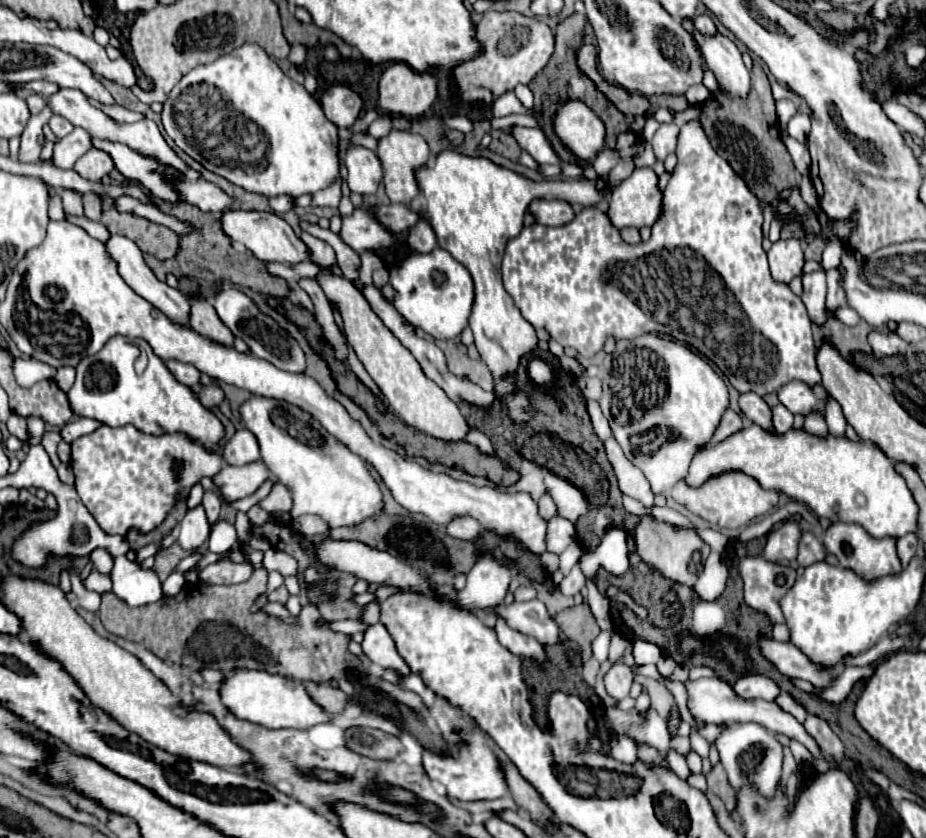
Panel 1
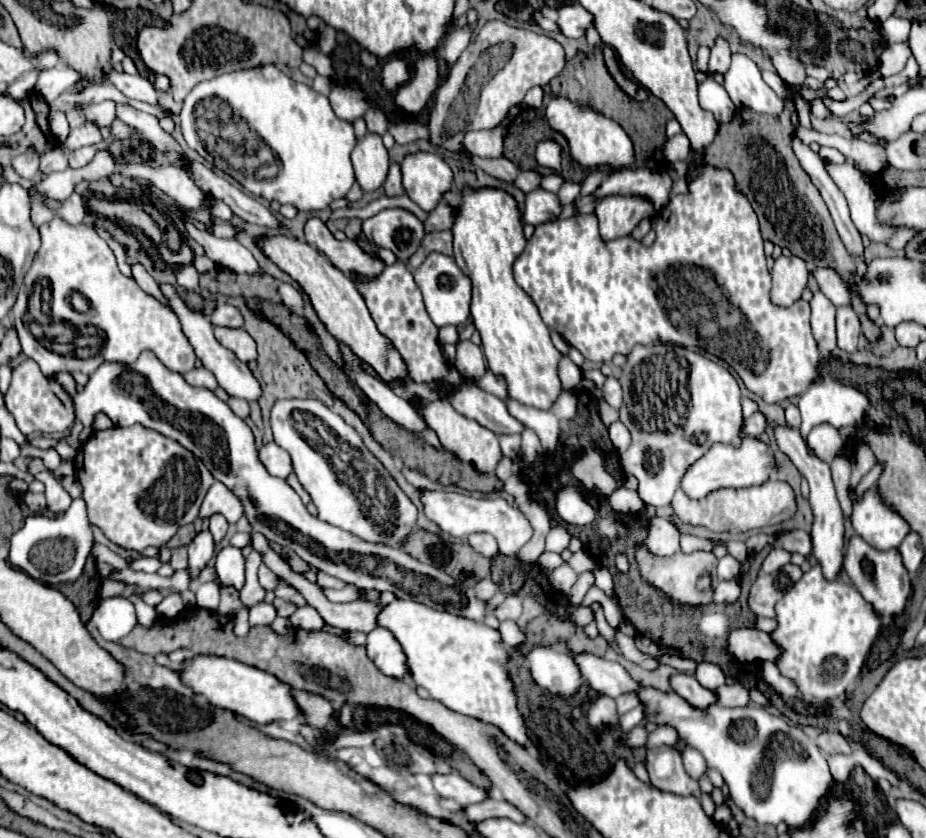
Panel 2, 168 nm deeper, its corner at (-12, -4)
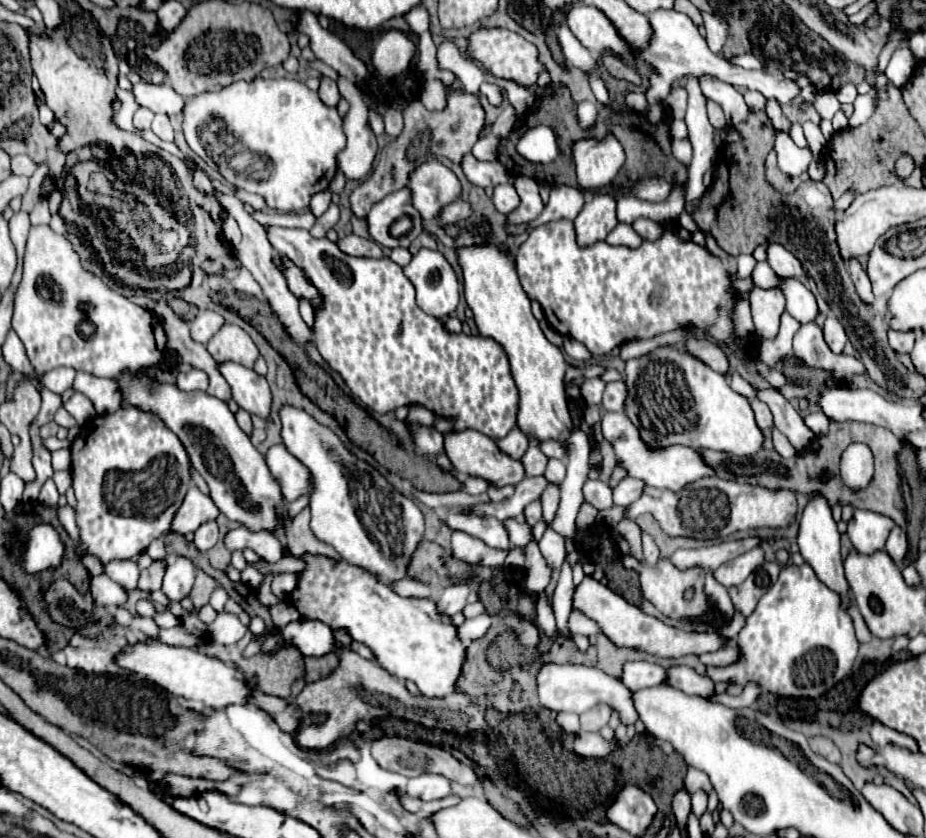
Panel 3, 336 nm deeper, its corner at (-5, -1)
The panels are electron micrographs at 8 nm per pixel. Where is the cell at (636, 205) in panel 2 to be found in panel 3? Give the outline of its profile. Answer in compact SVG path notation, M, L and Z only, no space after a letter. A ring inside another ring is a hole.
M593 195L573 219L573 225L579 247L589 247L597 241L603 241L617 225L615 199L609 195Z

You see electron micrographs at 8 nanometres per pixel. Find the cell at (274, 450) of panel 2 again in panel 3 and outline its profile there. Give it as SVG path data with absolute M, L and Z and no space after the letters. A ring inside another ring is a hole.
M283 445L269 449L265 457L271 475L279 481L285 501L295 501L299 495L311 493L311 473L309 469L293 457Z

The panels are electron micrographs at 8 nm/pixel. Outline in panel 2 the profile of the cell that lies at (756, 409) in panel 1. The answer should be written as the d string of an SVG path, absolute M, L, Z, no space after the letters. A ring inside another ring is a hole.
M774 424L774 436L776 436L778 448L794 462L798 472L810 484L810 506L812 506L812 512L814 512L814 524L812 524L812 532L810 532L812 550L814 550L812 556L820 562L824 576L828 580L834 580L840 574L842 558L844 558L844 518L842 518L842 510L840 510L840 504L838 504L838 498L836 498L834 482L832 482L832 476L830 476L830 466L808 452L806 442L802 440L798 430L790 430L784 424Z

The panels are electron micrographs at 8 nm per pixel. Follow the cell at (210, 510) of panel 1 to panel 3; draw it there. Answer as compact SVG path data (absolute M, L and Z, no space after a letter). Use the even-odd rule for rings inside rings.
M207 521L207 523L203 523L203 525L195 531L193 543L195 543L195 547L197 547L201 553L205 553L205 551L209 551L209 549L217 543L217 537L219 537L217 523L215 523L215 521Z

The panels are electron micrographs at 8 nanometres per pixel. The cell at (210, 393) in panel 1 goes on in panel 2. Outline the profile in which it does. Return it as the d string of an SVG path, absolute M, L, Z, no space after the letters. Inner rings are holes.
M234 396L228 398L228 406L230 406L232 412L234 412L236 416L240 416L240 418L246 418L248 412L250 412L248 402L246 402L246 400L240 400L240 398L234 398Z

